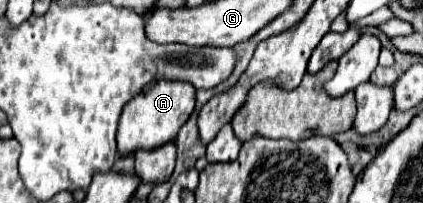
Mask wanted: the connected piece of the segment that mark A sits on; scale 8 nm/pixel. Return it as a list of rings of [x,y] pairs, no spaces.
[[[152,81],[136,97],[132,97],[122,111],[118,123],[118,153],[124,157],[136,149],[156,149],[168,141],[174,141],[180,127],[188,121],[196,105],[196,89],[186,81]]]

